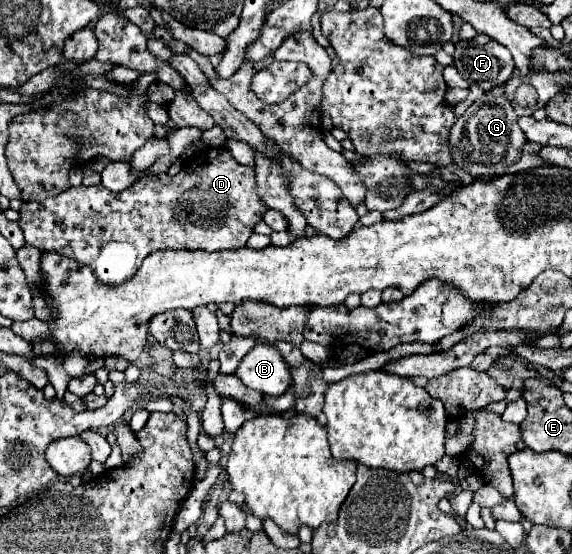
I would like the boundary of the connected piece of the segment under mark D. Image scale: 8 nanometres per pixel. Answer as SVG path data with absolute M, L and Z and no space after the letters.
M225 146L203 150L191 158L179 174L149 174L133 182L127 190L113 194L103 184L69 188L43 202L23 202L19 210L19 226L25 242L39 250L55 250L93 268L95 276L105 284L121 284L135 276L141 262L155 250L187 248L187 250L237 250L247 244L253 226L263 220L265 204L257 196L253 166L239 164Z

